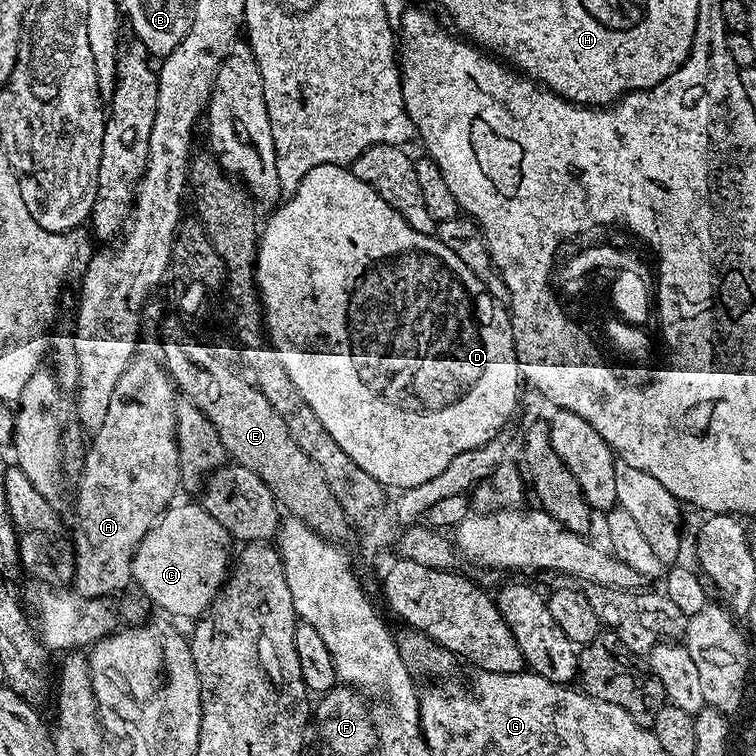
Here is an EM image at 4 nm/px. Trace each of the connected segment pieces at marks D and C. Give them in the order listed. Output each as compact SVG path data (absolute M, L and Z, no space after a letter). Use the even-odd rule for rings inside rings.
M343 164L314 166L314 170L310 170L310 174L306 174L306 178L302 178L302 182L289 196L275 209L277 212L265 224L263 221L256 250L256 287L260 293L268 343L278 354L282 366L286 366L286 374L290 374L290 382L294 382L294 386L298 386L298 394L302 394L302 398L306 398L310 410L314 410L314 414L318 414L318 422L322 422L322 426L326 426L330 438L334 438L334 442L338 442L338 446L342 446L342 450L346 450L346 454L350 454L350 458L354 458L354 462L358 462L358 466L362 466L362 470L366 470L366 474L370 474L370 478L374 478L378 483L384 485L385 489L403 490L419 486L421 482L427 482L429 478L435 478L437 474L442 474L442 470L446 470L446 466L450 466L450 458L490 442L490 438L494 438L504 428L509 427L510 421L508 419L511 418L512 411L516 408L516 399L520 396L520 388L522 389L520 359L516 357L512 318L509 309L488 292L483 282L471 272L468 265L462 262L458 254L450 246L446 246L442 241L437 240L435 235L414 230L414 226L410 226L410 222L402 219L370 185L362 182L362 178L358 178Z
M180 503L169 506L142 538L132 556L132 579L135 587L140 587L148 595L149 602L164 611L161 613L172 618L199 618L207 613L228 579L230 537L222 525L210 518L203 503Z

